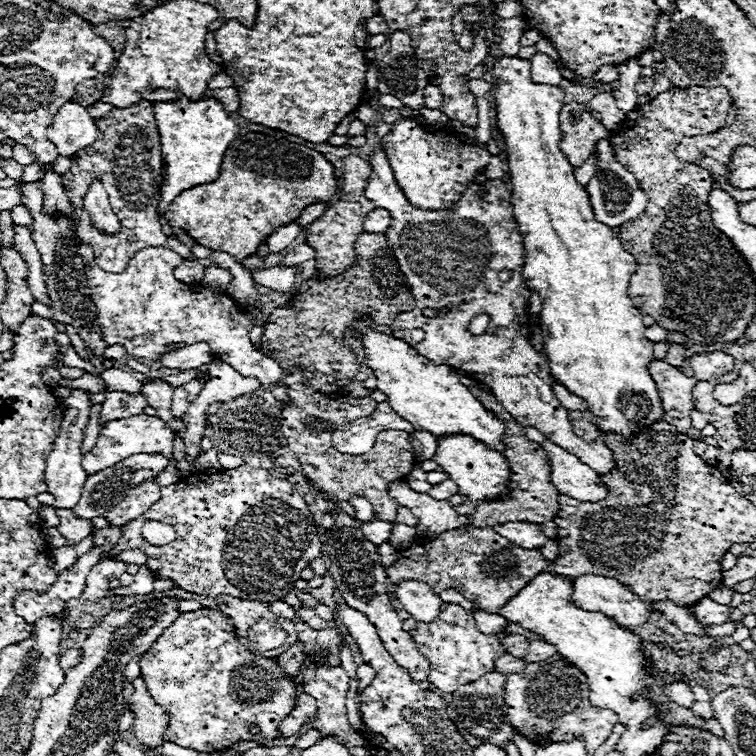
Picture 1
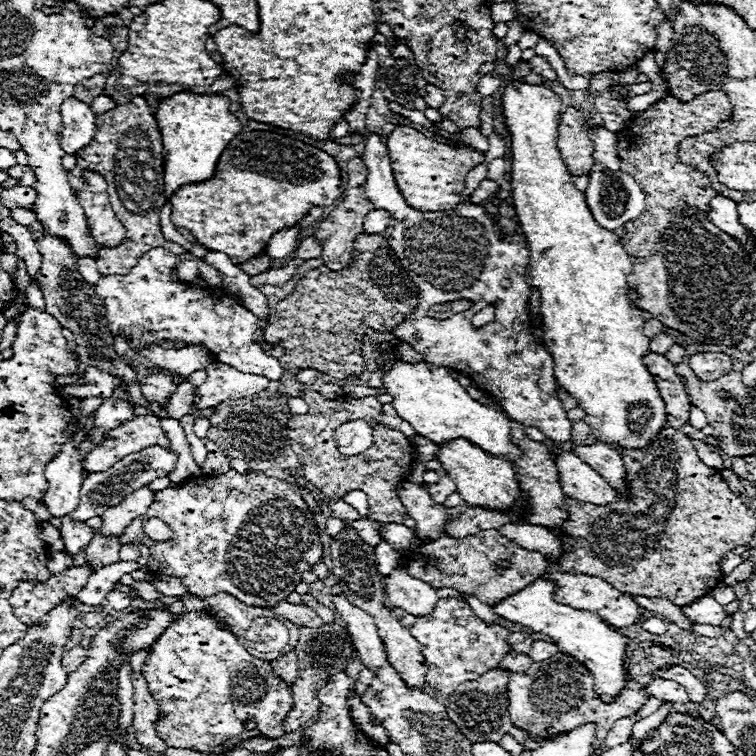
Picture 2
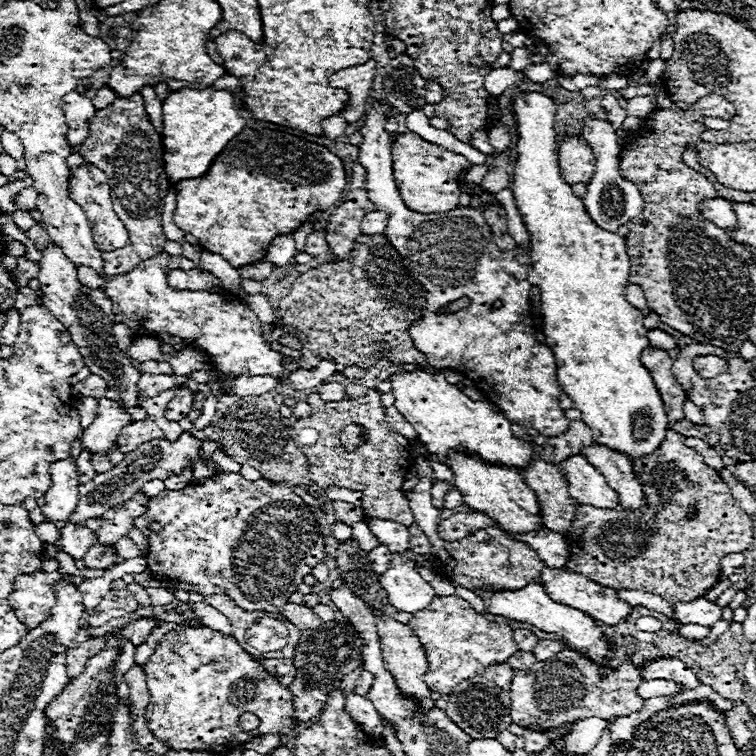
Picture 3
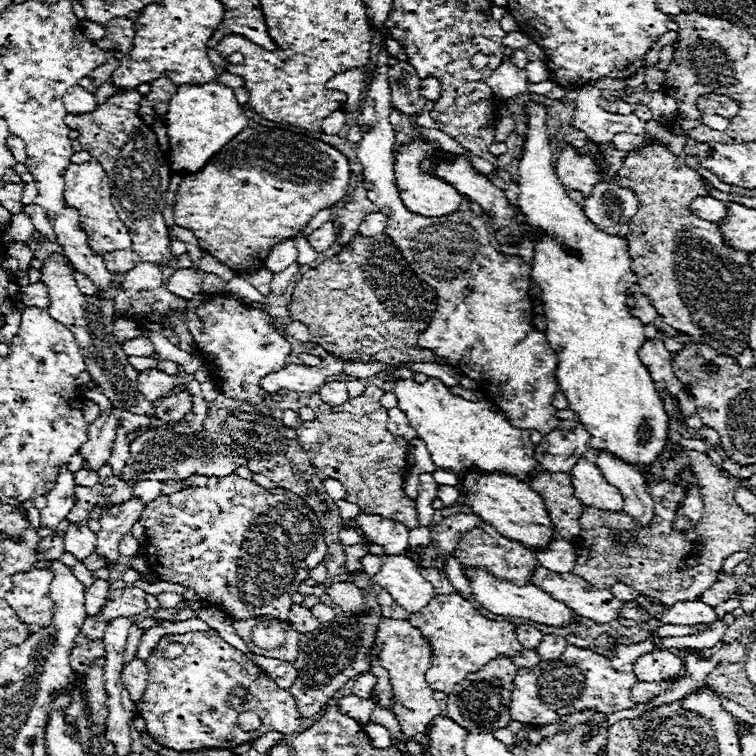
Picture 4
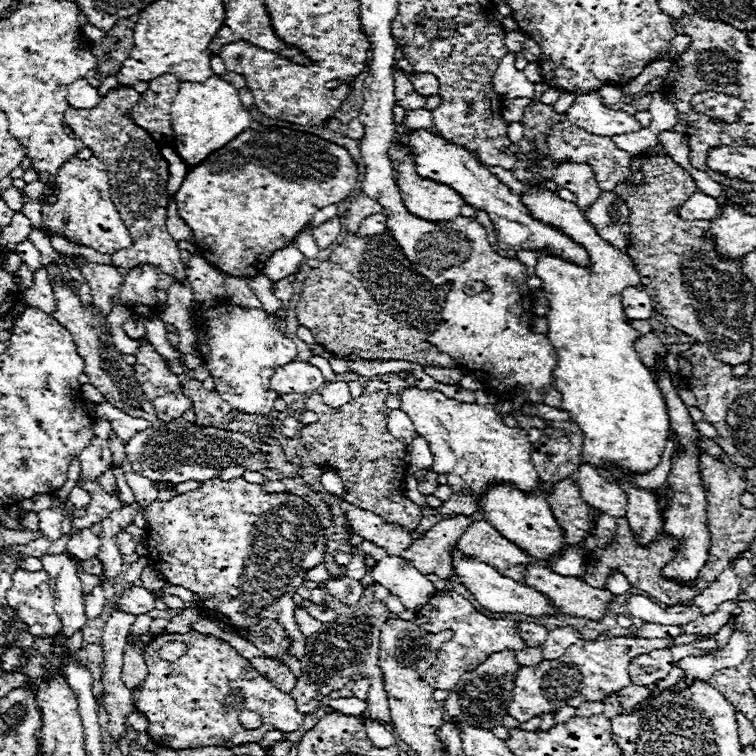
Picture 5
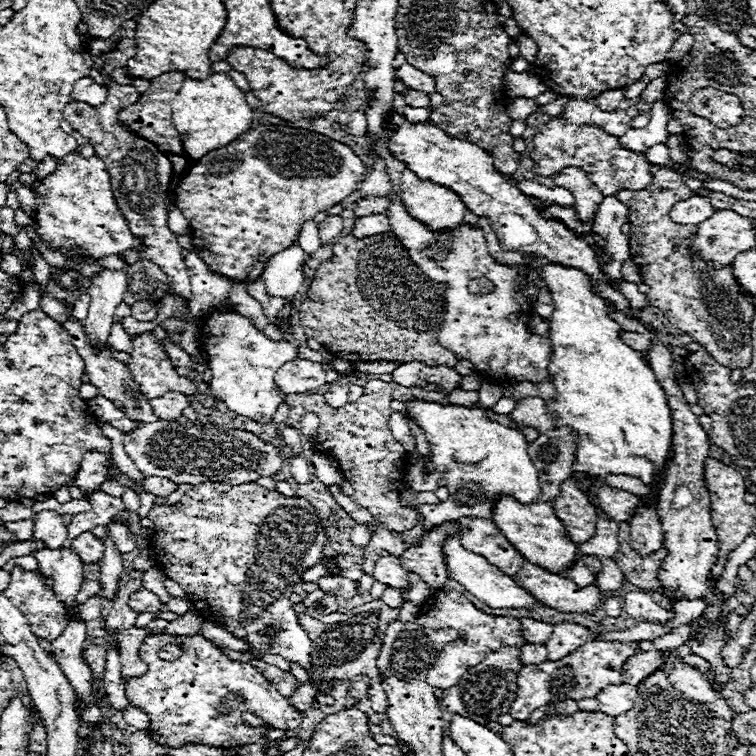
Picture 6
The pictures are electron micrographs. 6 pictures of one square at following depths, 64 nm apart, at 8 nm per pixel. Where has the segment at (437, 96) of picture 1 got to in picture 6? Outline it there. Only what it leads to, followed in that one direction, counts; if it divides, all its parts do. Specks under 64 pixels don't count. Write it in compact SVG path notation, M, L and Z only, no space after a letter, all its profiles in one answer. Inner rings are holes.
M404 62L398 70L396 70L396 78L400 78L408 88L416 90L416 92L426 92L432 94L436 92L436 82L432 76L416 70L414 66L408 66L408 62Z

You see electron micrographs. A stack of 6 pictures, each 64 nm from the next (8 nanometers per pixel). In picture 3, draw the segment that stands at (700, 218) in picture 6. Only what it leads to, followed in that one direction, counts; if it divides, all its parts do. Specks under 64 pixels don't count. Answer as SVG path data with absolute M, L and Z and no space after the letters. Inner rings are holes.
M710 198L700 204L704 218L714 222L724 230L736 230L736 214L732 210L732 202L726 198Z

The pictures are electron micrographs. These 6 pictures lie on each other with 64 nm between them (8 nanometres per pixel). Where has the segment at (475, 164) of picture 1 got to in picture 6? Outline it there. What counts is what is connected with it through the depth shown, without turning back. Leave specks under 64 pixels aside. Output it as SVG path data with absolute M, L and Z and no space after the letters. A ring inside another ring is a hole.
M410 168L400 176L402 202L412 218L418 218L432 230L446 230L458 226L464 218L464 202L446 186L420 180Z

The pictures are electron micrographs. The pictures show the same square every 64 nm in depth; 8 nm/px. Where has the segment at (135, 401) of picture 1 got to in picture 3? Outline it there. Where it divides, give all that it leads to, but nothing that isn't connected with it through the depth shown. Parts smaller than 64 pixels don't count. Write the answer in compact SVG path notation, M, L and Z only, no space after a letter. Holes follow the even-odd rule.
M98 398L98 414L94 422L84 430L82 448L88 448L92 454L110 450L112 442L116 440L116 434L130 420L132 420L130 414L126 414L126 410L118 402L108 398Z

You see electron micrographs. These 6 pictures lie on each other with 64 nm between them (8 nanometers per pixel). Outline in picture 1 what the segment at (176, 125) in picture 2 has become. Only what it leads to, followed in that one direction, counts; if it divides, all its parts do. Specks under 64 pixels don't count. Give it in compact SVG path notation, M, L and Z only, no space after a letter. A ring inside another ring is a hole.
M178 98L176 102L156 102L154 116L160 130L162 158L164 158L160 204L158 204L158 216L162 216L168 212L168 206L182 190L214 182L220 176L224 152L238 136L238 126L234 124L232 118L228 118L228 114L216 100L206 98L198 102L190 102L186 98Z

